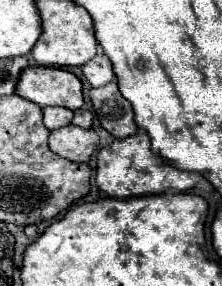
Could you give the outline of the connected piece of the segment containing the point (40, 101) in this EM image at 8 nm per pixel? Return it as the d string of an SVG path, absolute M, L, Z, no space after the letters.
M28 66L20 74L16 94L36 102L40 108L64 106L78 110L84 104L82 82L64 68Z

